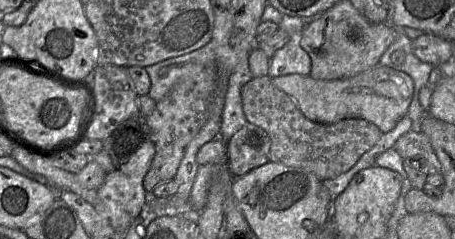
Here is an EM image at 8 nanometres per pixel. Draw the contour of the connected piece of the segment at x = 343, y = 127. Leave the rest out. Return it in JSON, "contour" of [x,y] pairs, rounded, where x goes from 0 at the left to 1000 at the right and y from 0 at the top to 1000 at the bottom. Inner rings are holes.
{"contour":[[[589,314],[543,343],[530,410],[543,510],[569,527],[593,573],[591,674],[673,711],[705,757],[763,720],[842,565],[824,519],[796,494],[758,494],[732,515],[679,502],[637,402],[602,360]]]}

